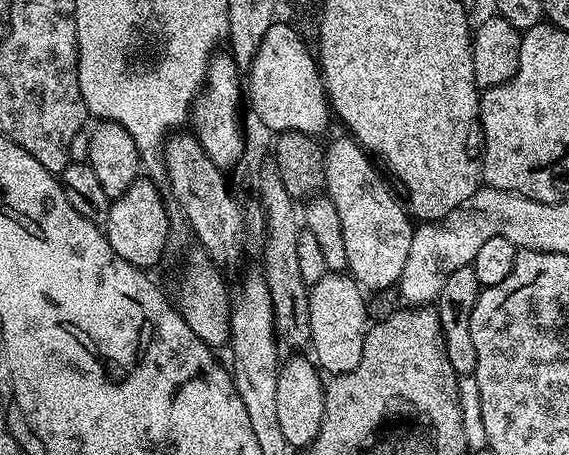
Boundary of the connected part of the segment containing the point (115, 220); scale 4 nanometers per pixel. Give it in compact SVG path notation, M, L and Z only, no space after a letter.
M140 176L125 190L123 195L112 201L109 208L109 220L105 223L105 233L113 252L129 264L152 268L163 258L167 250L167 241L171 238L171 218L167 215L167 206L159 195L159 190L147 176Z

